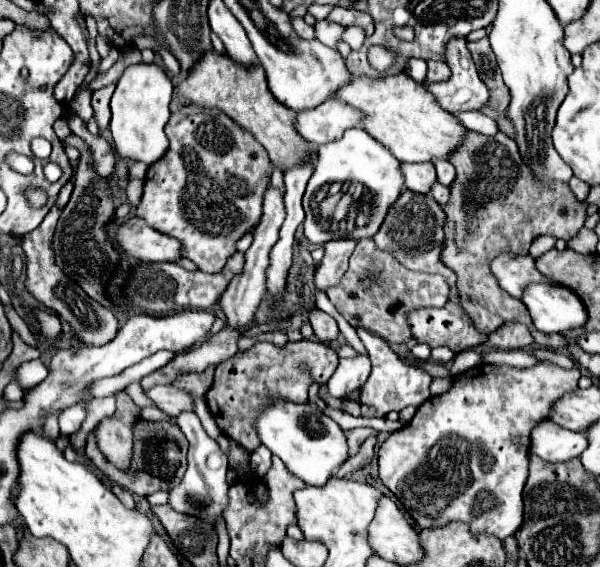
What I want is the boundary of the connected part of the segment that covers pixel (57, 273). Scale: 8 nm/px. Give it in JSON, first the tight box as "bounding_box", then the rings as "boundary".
{"bounding_box":[21,204,119,346],"boundary":[[[55,204],[51,208],[51,212],[45,216],[45,220],[31,234],[25,234],[25,238],[23,238],[21,246],[25,252],[25,260],[27,260],[27,282],[25,282],[25,286],[41,304],[55,310],[65,322],[69,322],[71,328],[77,332],[77,336],[85,344],[103,346],[115,338],[115,334],[119,330],[119,322],[111,310],[103,308],[99,302],[89,298],[83,290],[79,290],[79,286],[75,286],[75,282],[71,282],[67,278],[67,274],[63,274],[63,270],[59,270],[59,266],[55,262],[55,254],[51,250],[51,238],[55,234],[55,226],[57,226],[59,216],[61,216],[61,208]]]}

